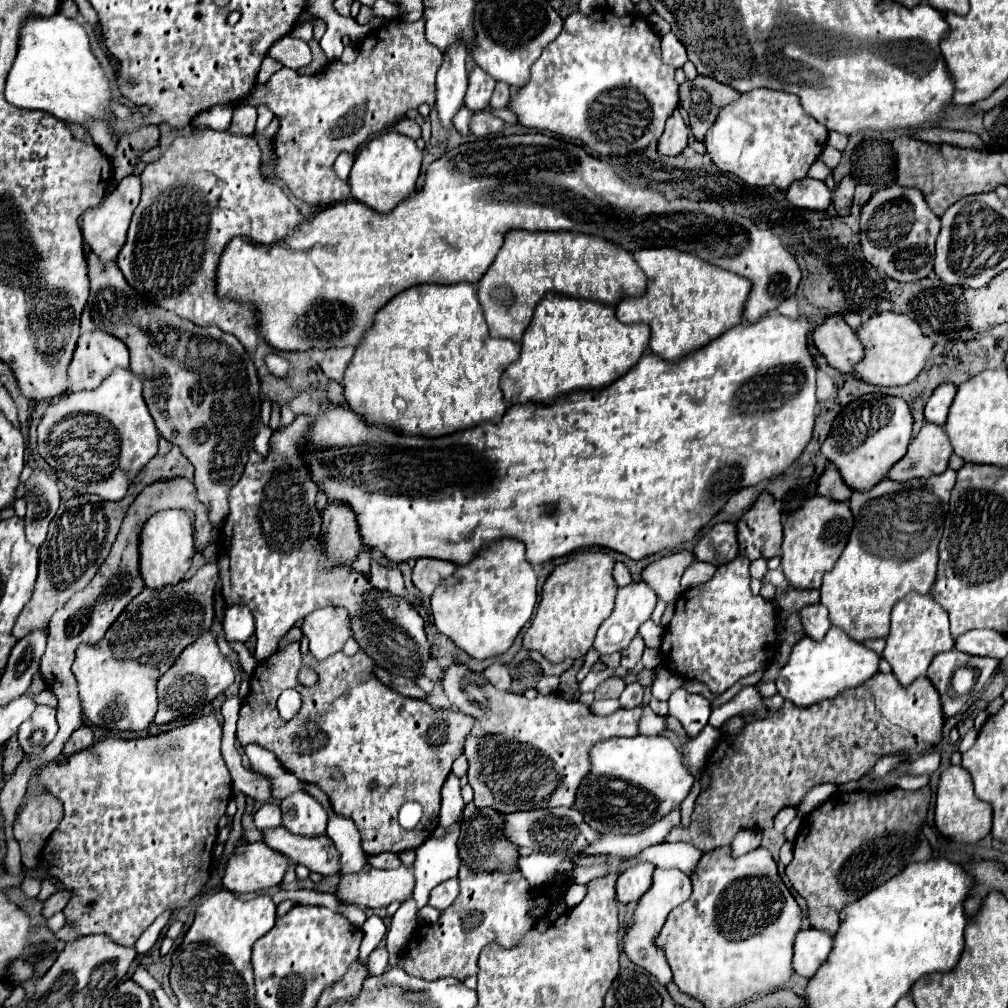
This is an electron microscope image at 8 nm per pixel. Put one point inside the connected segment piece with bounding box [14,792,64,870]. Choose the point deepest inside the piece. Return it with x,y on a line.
42,813

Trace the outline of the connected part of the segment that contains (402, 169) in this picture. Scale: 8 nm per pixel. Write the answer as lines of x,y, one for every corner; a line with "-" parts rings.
382,132
358,152
358,158
352,164
348,176
352,198
374,208
376,212
392,212
402,200
406,200
414,192
420,164
422,152
412,138
398,132

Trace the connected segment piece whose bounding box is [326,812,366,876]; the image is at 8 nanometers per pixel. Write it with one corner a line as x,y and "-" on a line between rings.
330,812
328,816
330,818
328,818
328,832
326,834
336,844
338,852
340,852
342,876
360,872
362,866
364,866
366,854
362,852
360,834
358,834
356,826
348,818
344,818
336,812

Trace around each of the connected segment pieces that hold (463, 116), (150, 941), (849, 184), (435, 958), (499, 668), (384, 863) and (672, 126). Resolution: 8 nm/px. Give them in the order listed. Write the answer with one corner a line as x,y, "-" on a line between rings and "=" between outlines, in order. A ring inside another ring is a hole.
460,106
460,110
458,110
456,116
454,116
454,126
456,126
456,130
458,130
461,135
466,136
466,134
470,134
470,128
468,128
470,114
472,114
472,112
468,112
464,106
=
170,910
164,912
162,916
158,916
158,918
152,922
152,926
144,930
144,934
142,934
142,936
138,938
138,942
134,944
134,950
136,950
138,956
140,956
140,954
146,954
146,952
152,950
152,946
154,946
154,944
158,942
158,938
160,938
164,926
168,924
168,920
170,920
=
846,176
846,178
838,184
838,188
834,190
832,202
834,202
834,208
836,208
838,216
848,216
848,214
850,214
850,206
852,206
854,188
856,188
854,178
852,178
852,176
=
466,864
458,872
460,894
450,904
436,924
420,924
406,948
402,950
396,966
402,966
410,976
424,980
438,980
452,976
464,982
468,976
476,976
478,954
490,942
498,942
504,948
514,948
522,938
544,918
550,906
560,900
572,882
560,888
560,896
554,890
532,888
520,870
514,872
474,872
=
494,662
492,666
488,666
482,672
482,676
498,690
510,690
510,674
508,674
508,668
504,664
=
384,852
384,854
370,856
370,864
372,864
374,868
380,868
380,870
390,870
390,868
398,868
398,866
400,866
400,860
398,860
396,854
=
676,110
670,120
666,120
666,130
658,140
658,154
662,156
676,156
688,146
688,126
684,124
680,112

